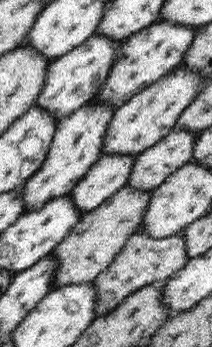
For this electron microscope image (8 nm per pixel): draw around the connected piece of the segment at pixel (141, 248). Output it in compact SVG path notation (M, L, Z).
M141 227L128 239L122 250L109 266L100 272L93 280L98 291L98 302L96 302L96 316L109 313L116 308L131 292L138 290L141 286L150 283L164 283L174 273L185 268L190 260L186 235L183 231L167 237L152 237L148 231Z

